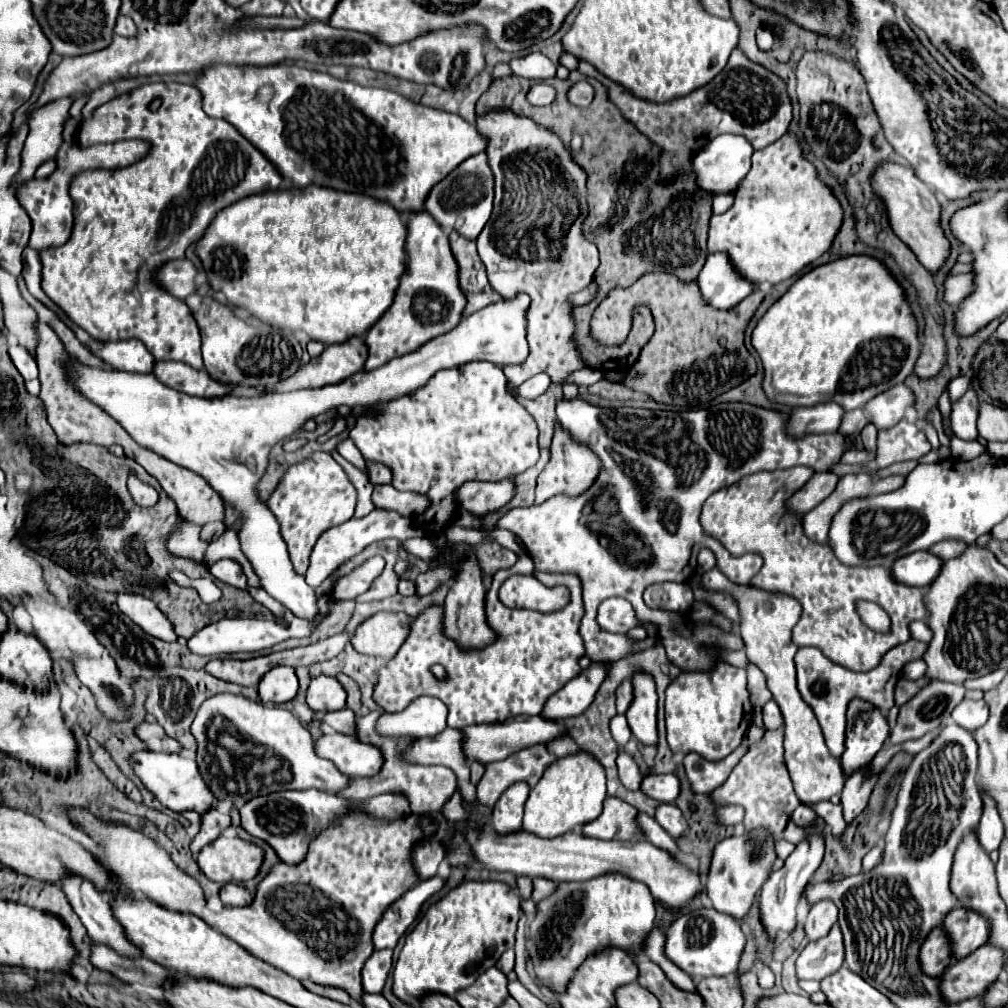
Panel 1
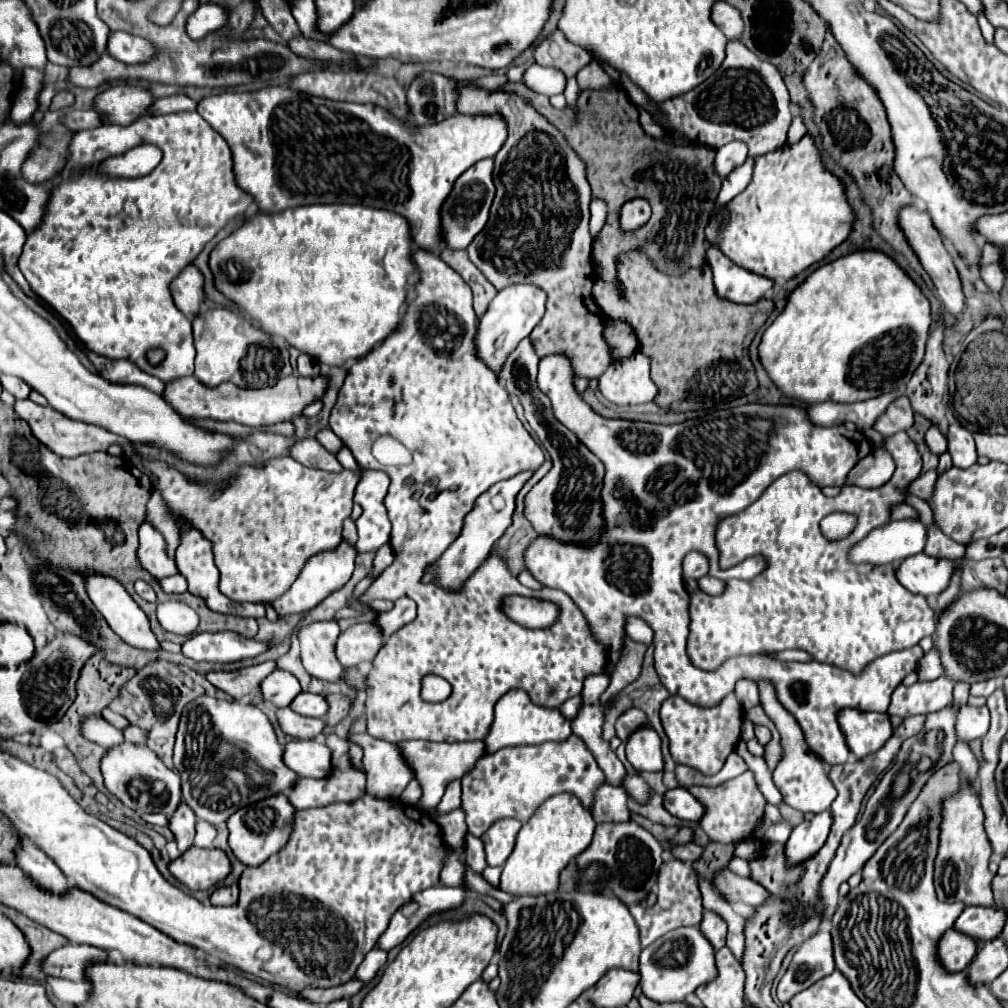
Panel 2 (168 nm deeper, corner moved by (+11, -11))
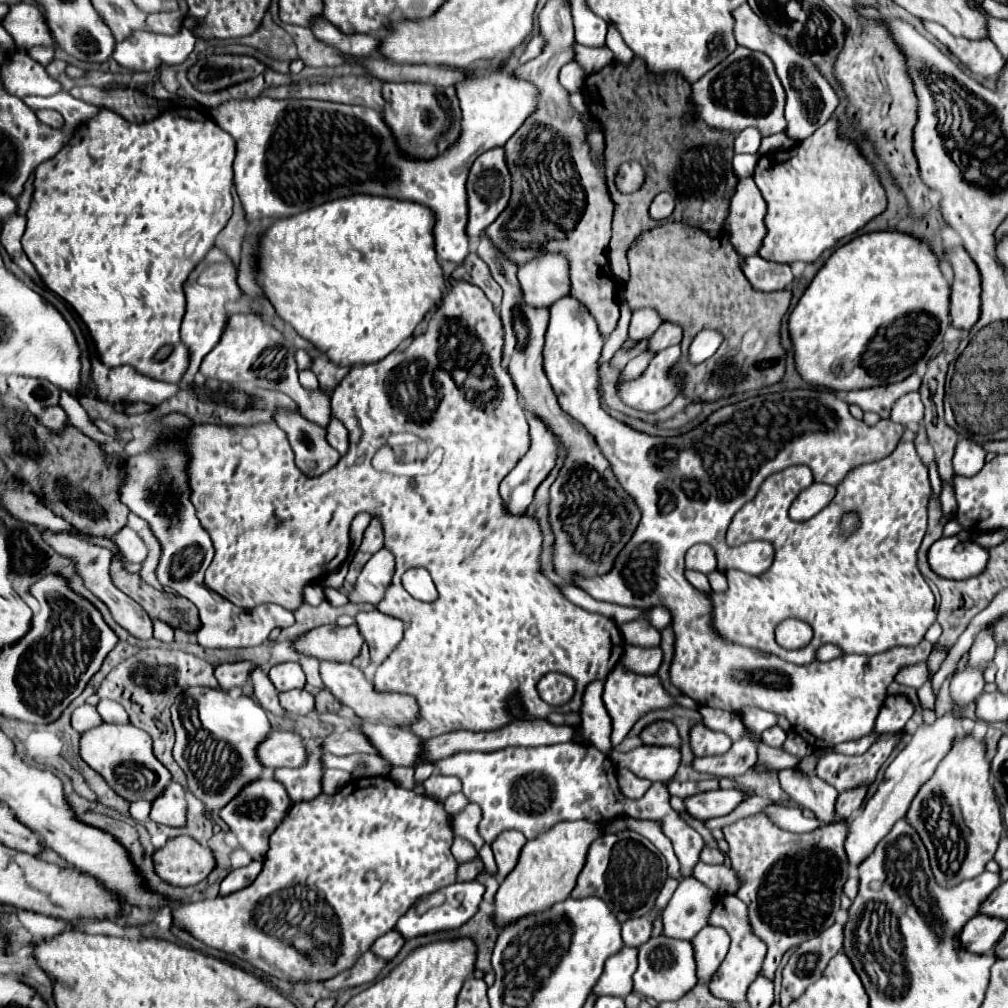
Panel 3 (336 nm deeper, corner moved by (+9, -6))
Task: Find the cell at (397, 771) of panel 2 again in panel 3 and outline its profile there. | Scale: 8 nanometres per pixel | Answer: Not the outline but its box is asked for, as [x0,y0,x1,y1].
[322,730,376,756]

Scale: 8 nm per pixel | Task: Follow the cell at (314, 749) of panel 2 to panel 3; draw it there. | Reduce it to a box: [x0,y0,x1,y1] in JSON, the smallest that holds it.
[258,732,304,768]

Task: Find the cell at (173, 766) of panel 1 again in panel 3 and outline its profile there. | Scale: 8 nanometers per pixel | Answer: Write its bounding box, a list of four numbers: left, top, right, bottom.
[80,724,172,802]

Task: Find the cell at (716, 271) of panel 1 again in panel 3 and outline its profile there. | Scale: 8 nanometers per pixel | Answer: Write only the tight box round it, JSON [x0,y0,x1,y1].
[740,256,794,292]

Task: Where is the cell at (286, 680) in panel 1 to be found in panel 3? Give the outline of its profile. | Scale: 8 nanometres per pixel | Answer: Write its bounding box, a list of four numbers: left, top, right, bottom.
[268,662,306,692]

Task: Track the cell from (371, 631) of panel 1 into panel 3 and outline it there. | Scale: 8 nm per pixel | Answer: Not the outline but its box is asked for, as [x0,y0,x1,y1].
[294,624,364,662]

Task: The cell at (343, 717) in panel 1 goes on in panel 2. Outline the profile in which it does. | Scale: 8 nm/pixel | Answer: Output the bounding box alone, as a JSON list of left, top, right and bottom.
[276,707,326,739]

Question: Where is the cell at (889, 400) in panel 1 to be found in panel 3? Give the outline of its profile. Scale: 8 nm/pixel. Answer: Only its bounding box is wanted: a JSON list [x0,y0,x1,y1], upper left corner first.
[890,392,924,424]

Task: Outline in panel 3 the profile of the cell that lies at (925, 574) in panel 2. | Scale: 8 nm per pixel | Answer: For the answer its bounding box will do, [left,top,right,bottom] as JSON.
[928,536,988,580]

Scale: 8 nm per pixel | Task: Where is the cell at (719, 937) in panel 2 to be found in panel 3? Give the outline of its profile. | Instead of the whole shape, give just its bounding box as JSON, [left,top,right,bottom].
[692,926,730,982]

